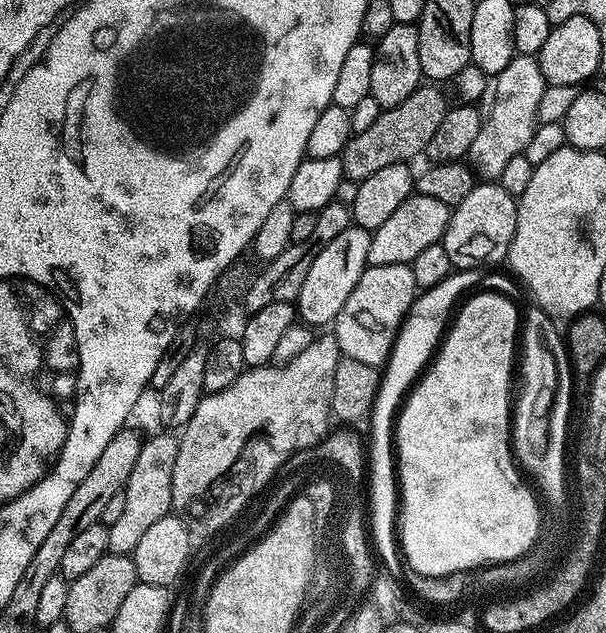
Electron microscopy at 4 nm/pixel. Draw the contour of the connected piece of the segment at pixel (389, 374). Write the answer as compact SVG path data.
M474 269L455 270L444 281L440 281L440 285L422 291L415 298L414 304L410 306L410 312L407 313L402 327L398 330L394 348L390 350L390 358L380 379L378 395L374 398L378 402L378 423L386 423L386 419L396 419L396 415L391 413L390 407L398 411L404 396L413 388L419 376L425 372L444 338L444 332L451 322L456 304L467 292L474 289L469 289L469 287L477 285L478 275L479 272Z

